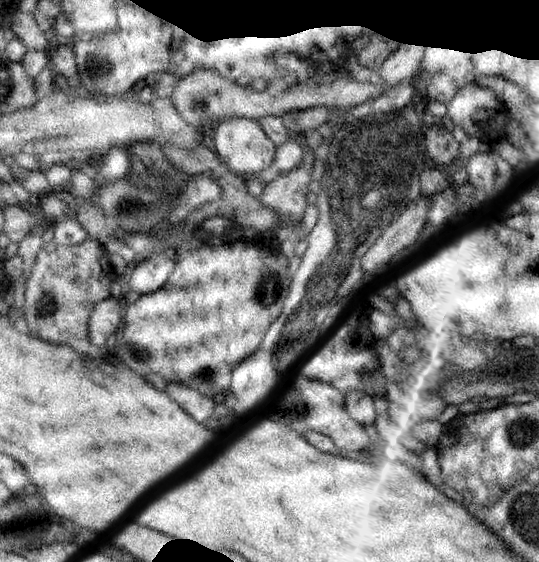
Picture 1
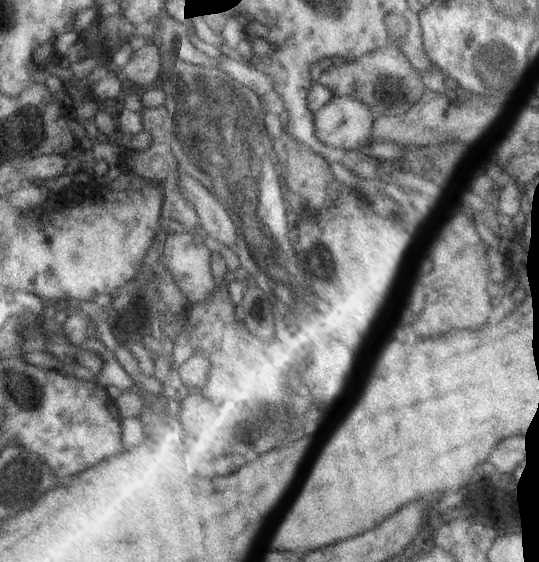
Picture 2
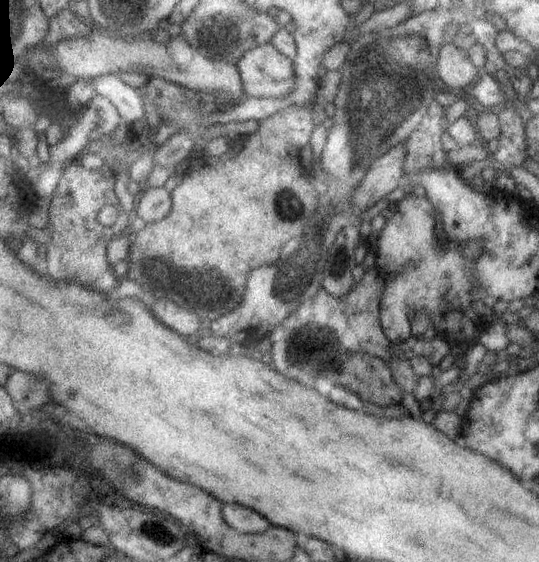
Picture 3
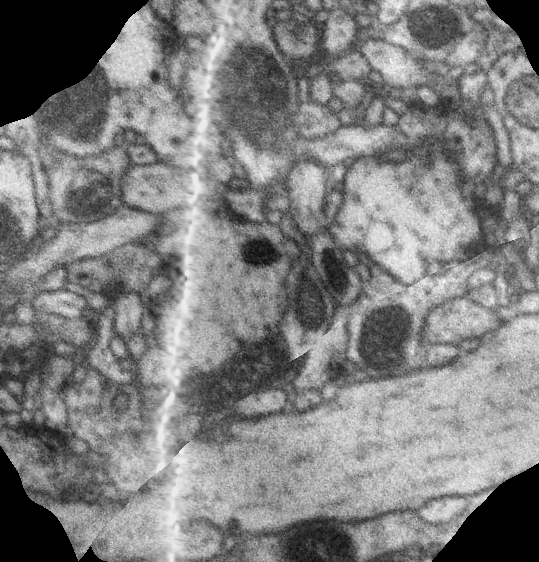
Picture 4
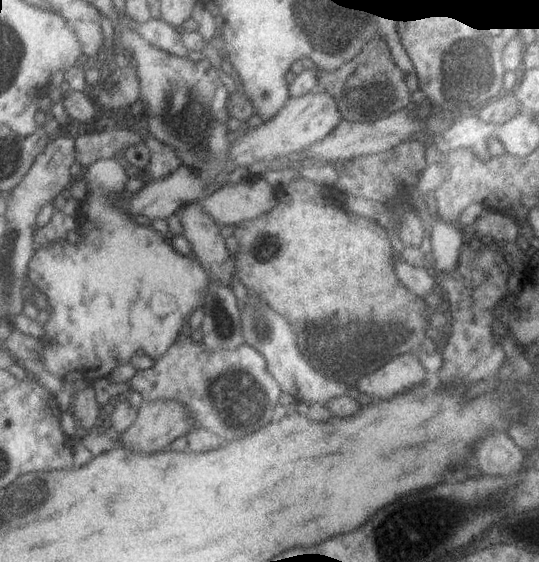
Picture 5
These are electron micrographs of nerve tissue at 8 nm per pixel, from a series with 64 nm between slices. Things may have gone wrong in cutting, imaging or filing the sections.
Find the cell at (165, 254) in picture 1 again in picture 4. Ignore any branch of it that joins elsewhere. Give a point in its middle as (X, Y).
(155, 366)

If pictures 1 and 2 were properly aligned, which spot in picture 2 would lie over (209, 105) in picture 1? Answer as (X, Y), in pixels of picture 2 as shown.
(381, 89)

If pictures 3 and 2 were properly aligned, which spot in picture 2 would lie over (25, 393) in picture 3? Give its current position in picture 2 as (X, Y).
(504, 452)

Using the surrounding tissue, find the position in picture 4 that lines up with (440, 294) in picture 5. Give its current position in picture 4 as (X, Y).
(139, 403)

